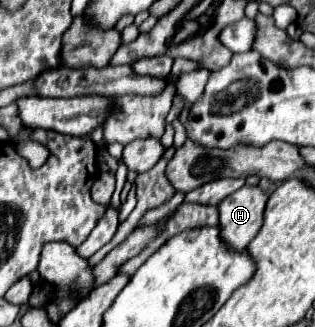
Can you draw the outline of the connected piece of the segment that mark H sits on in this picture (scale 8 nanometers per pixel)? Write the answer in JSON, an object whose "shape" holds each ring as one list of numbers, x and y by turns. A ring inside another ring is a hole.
{"shape":[[244,186,242,190,226,196,218,204,220,212,220,238,226,248,242,252,262,226,262,212,268,196,258,186]]}

